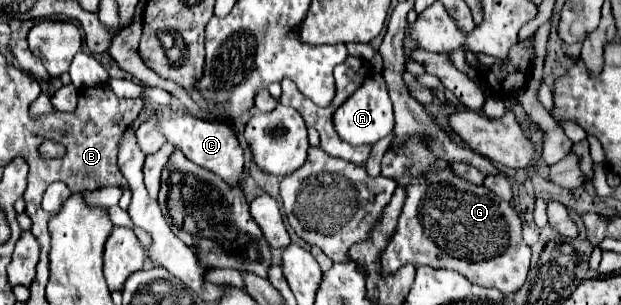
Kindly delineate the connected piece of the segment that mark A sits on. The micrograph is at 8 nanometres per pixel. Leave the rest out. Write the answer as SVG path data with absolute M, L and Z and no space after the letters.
M370 74L362 82L362 86L332 114L332 124L334 124L334 130L340 134L340 138L350 146L366 146L366 144L372 146L378 140L386 138L390 132L394 132L394 126L396 126L394 110L382 76Z

